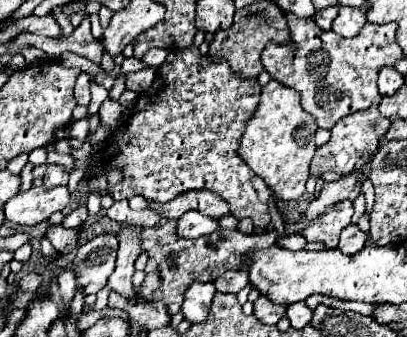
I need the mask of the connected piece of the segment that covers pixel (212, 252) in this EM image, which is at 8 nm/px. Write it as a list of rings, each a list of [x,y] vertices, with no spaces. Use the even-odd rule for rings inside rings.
[[[169,220],[161,228],[145,228],[141,232],[143,250],[149,254],[147,262],[147,282],[143,282],[139,296],[147,302],[161,300],[169,308],[169,316],[175,316],[181,310],[185,288],[193,282],[213,282],[227,270],[241,268],[243,256],[251,250],[269,248],[277,240],[277,232],[263,232],[263,234],[243,234],[239,230],[225,230],[217,228],[217,232],[209,236],[201,236],[195,240],[185,240],[177,236],[177,220]]]

